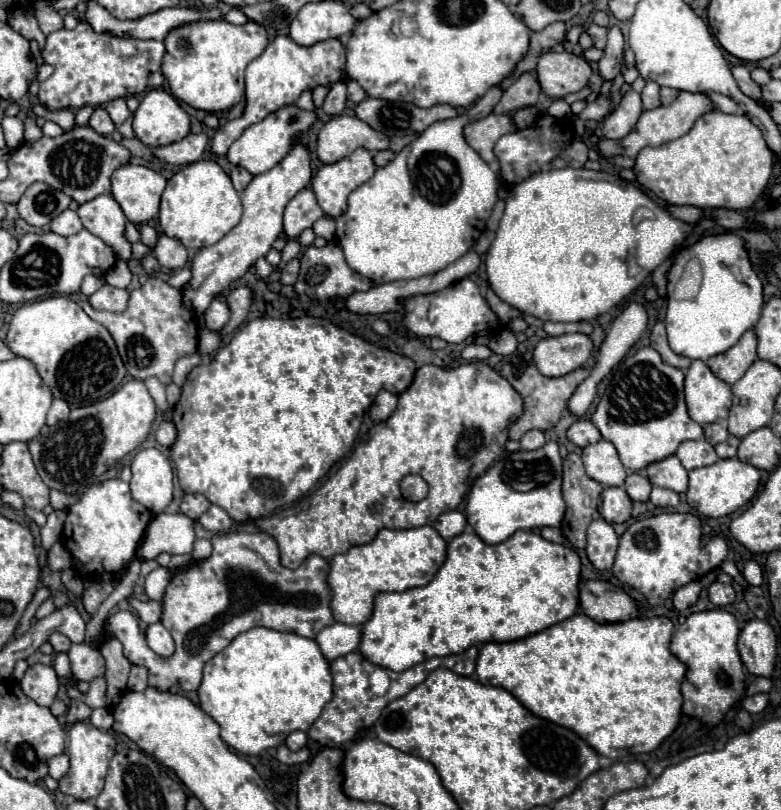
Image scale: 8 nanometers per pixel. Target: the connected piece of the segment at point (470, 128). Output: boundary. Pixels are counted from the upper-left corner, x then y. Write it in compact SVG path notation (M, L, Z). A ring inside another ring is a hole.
M488 114L484 120L470 122L466 126L464 134L466 134L466 142L482 156L482 160L486 160L490 164L496 160L496 154L494 154L496 140L500 136L512 134L516 130L518 128L510 114Z

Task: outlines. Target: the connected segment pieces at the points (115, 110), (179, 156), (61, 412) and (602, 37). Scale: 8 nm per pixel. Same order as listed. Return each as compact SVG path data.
M116 98L116 100L108 102L108 104L104 104L102 108L110 114L110 118L114 120L114 124L116 124L116 126L120 126L120 124L130 116L130 110L128 110L128 106L126 106L126 100L124 100L124 98Z
M200 132L200 134L188 134L180 142L154 148L152 154L156 158L168 162L168 164L186 166L186 164L192 164L192 162L200 160L204 150L206 150L206 146L208 146L208 136L204 132Z
M54 400L54 402L52 402L52 408L50 408L50 412L48 412L48 426L54 426L56 422L68 418L68 414L70 414L68 404L66 404L64 400Z
M590 24L586 32L588 32L590 38L594 40L594 46L596 46L596 48L604 48L604 46L606 46L606 32L608 32L608 28L602 28L602 26L598 26L598 24Z

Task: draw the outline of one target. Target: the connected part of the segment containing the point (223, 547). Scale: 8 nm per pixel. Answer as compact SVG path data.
M264 532L216 534L212 546L210 558L194 562L188 572L174 572L166 588L162 624L176 642L172 658L160 658L148 648L132 612L118 612L106 620L106 630L122 642L124 656L132 664L148 668L148 684L158 690L168 690L170 686L180 686L188 692L198 690L204 664L252 626L266 626L314 638L322 628L334 622L332 608L328 606L330 562L322 556L312 554L300 568L288 570L280 564L276 540Z

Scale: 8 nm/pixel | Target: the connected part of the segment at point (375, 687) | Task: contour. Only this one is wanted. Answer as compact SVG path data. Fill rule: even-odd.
M472 646L462 654L444 656L444 658L430 658L430 660L426 660L422 664L416 664L416 666L404 670L404 672L388 670L388 674L386 669L376 667L372 662L368 662L358 650L350 652L346 656L340 656L340 658L330 662L332 676L334 676L334 696L324 706L320 718L308 730L308 736L312 740L316 740L318 744L322 744L322 746L340 746L340 744L352 742L360 726L372 726L380 718L380 712L392 700L396 700L400 696L406 696L416 684L422 684L432 670L448 668L448 670L460 674L460 676L472 676L474 668L476 668L476 656L478 656L478 648ZM368 676L370 686L368 686Z

